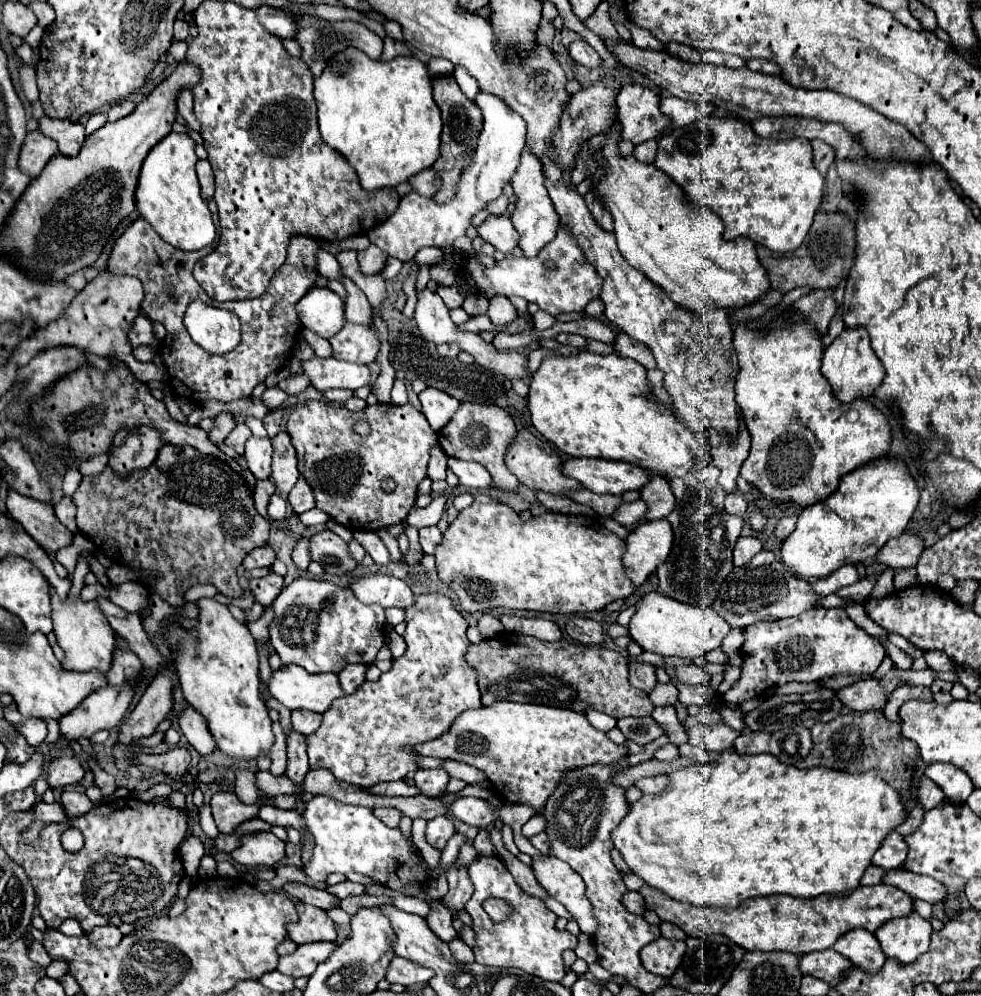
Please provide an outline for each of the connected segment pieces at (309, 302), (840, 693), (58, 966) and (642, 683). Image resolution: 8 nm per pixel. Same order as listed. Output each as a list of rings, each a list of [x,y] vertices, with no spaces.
[[[326,287],[308,289],[296,303],[296,313],[306,329],[324,339],[330,339],[344,325],[344,303]]]
[[[868,677],[838,689],[836,699],[840,699],[840,703],[852,711],[868,711],[868,709],[882,709],[888,697],[880,687],[880,683],[874,677]]]
[[[52,961],[52,963],[46,967],[46,975],[48,975],[50,979],[62,979],[66,971],[68,971],[68,963],[66,963],[66,961]]]
[[[628,661],[628,679],[634,687],[650,693],[654,689],[654,685],[658,683],[656,673],[654,673],[654,665],[650,663],[636,663],[636,661]]]

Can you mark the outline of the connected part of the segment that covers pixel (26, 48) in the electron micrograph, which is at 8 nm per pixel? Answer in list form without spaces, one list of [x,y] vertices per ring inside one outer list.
[[[26,42],[16,48],[16,54],[23,63],[34,64],[38,61],[38,56]]]

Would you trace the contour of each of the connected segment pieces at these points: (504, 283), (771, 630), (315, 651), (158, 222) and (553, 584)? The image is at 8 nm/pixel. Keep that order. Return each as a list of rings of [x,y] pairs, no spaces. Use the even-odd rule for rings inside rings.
[[[560,225],[556,239],[550,241],[536,257],[526,259],[526,257],[514,257],[514,259],[504,259],[496,263],[494,267],[486,269],[488,279],[494,285],[494,291],[498,295],[510,297],[510,295],[520,295],[530,303],[536,303],[542,311],[550,315],[558,313],[572,313],[572,311],[584,311],[584,307],[600,297],[602,291],[602,279],[598,277],[596,269],[584,253],[580,251],[576,239],[564,225]],[[552,261],[554,267],[548,269],[544,263]]]
[[[808,609],[800,617],[754,623],[746,629],[744,637],[742,677],[722,695],[724,703],[738,705],[790,681],[816,683],[836,673],[872,675],[886,657],[882,643],[850,621],[844,609]]]
[[[300,577],[290,583],[274,601],[274,619],[270,623],[270,643],[280,655],[282,663],[294,663],[304,667],[308,673],[340,673],[350,663],[372,665],[376,653],[386,643],[386,617],[380,605],[366,605],[356,601],[354,593],[346,587],[338,587],[330,581]]]
[[[170,133],[152,147],[142,163],[142,173],[136,185],[136,209],[154,227],[154,231],[172,247],[182,251],[200,251],[216,237],[210,211],[200,197],[200,185],[196,177],[198,157],[194,153],[196,143],[188,133]]]
[[[474,495],[474,503],[458,513],[436,547],[436,571],[438,579],[456,593],[458,609],[462,613],[488,613],[496,607],[524,609],[542,613],[590,613],[606,607],[614,599],[624,599],[634,593],[622,565],[624,541],[612,531],[604,529],[598,517],[586,515],[562,515],[542,513],[530,521],[522,521],[520,515],[508,505],[492,499],[490,495]]]

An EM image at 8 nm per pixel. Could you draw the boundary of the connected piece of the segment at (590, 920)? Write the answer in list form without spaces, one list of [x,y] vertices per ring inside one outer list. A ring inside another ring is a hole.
[[[550,855],[532,857],[532,869],[536,881],[546,889],[546,893],[560,901],[574,915],[580,931],[592,935],[596,931],[596,919],[592,917],[582,877],[572,871],[572,867],[568,867],[562,859]]]

